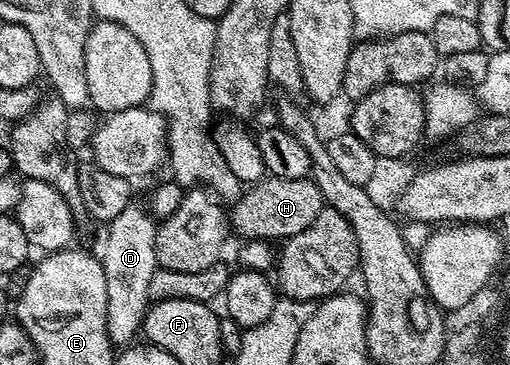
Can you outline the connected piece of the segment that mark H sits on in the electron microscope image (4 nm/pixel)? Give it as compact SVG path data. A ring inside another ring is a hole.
M269 176L245 190L231 207L233 209L228 213L229 226L240 238L285 241L300 234L317 218L324 208L324 200L311 178L292 180Z

